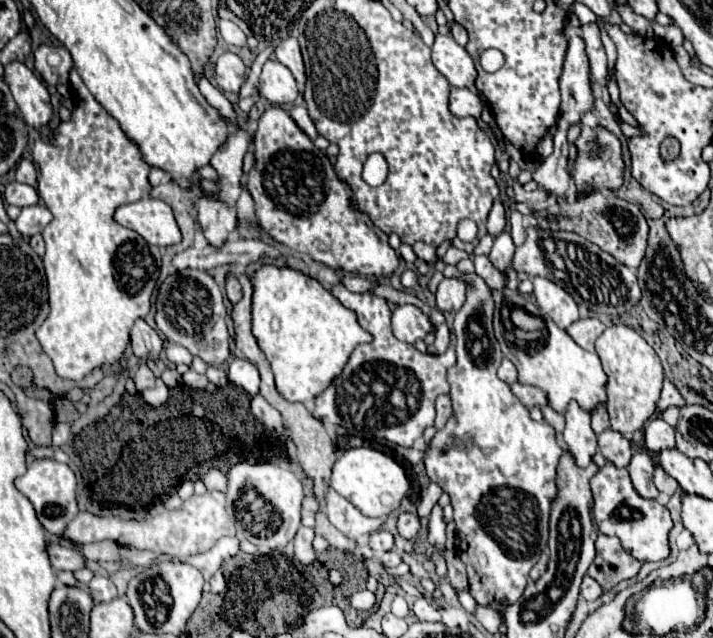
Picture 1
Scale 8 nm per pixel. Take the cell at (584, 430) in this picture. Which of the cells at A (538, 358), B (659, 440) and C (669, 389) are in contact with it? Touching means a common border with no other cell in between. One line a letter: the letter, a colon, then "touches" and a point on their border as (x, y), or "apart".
A: touches (578, 404)
B: apart
C: apart

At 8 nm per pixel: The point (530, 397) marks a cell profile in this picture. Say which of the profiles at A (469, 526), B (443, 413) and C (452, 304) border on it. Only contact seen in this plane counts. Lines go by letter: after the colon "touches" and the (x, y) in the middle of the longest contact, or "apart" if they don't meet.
A: touches (519, 398)
B: apart
C: apart

